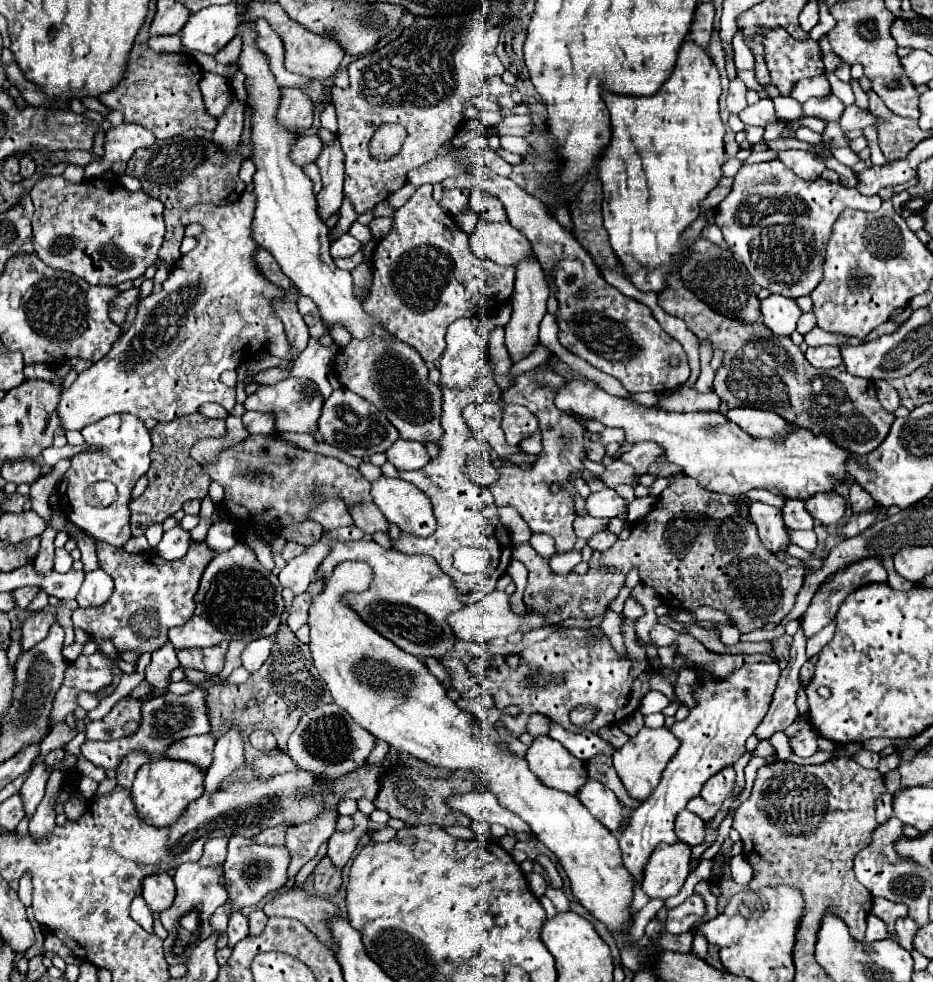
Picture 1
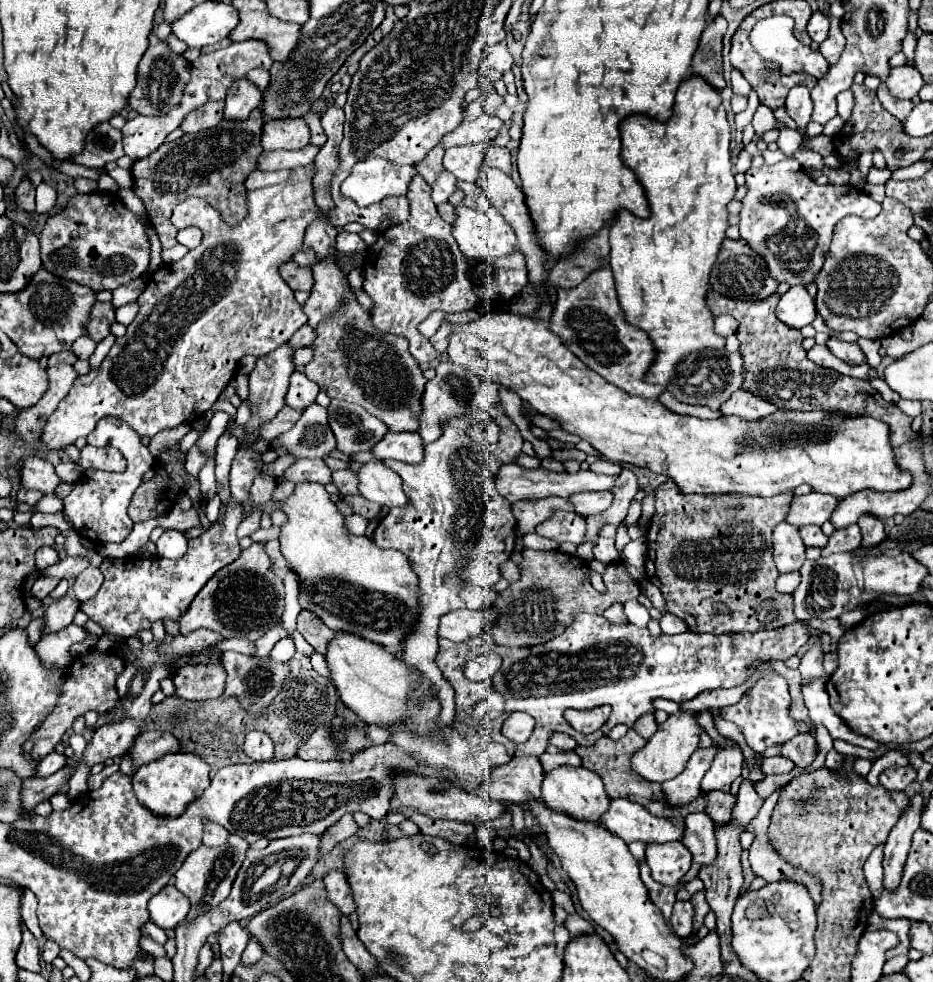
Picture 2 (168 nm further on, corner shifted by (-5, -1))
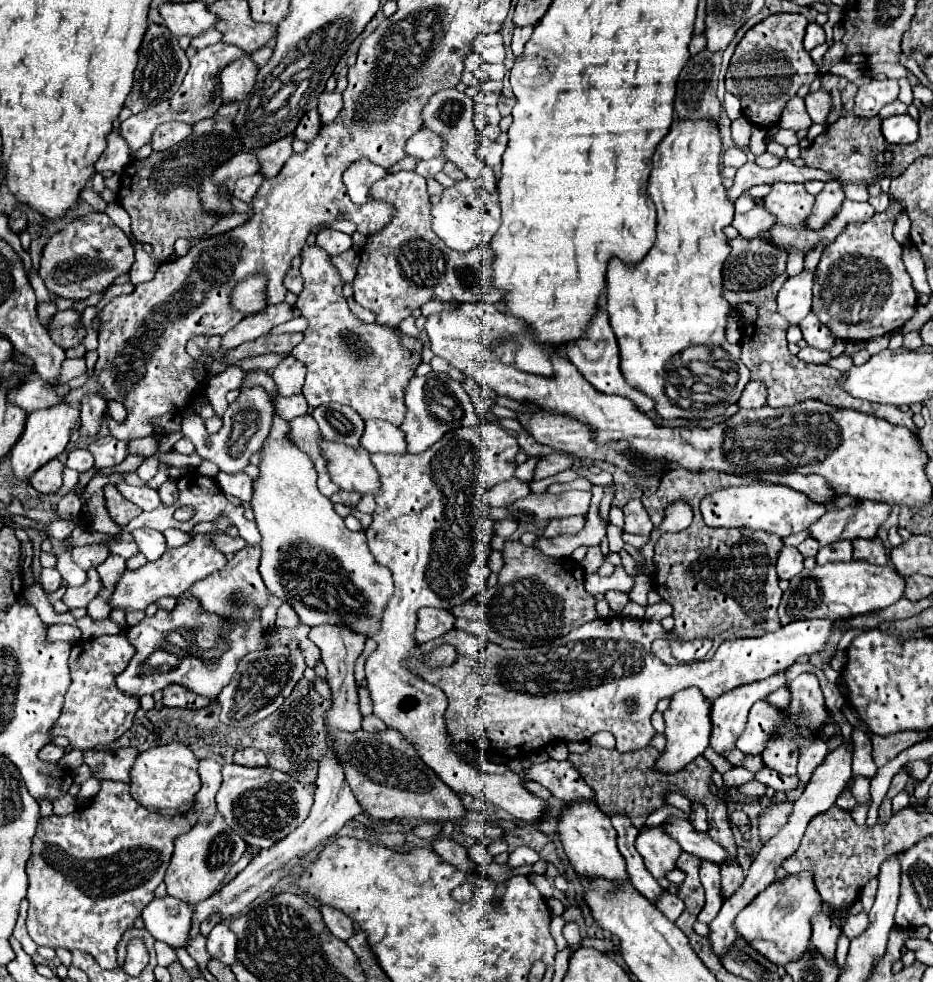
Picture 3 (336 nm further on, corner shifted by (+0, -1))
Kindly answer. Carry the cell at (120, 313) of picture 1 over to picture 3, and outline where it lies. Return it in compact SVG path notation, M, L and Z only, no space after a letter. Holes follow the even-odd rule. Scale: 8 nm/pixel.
M75 309L59 311L59 313L53 317L49 335L51 335L51 339L53 339L57 345L61 345L63 349L69 349L69 347L75 347L75 345L83 343L85 335L87 335L87 329L85 329L85 325L83 325L81 313L75 311Z

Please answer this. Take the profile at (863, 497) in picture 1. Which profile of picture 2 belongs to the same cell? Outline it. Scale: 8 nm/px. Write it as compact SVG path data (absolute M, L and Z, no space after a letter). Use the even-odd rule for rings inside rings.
M862 515L858 521L860 529L862 529L862 547L864 549L872 549L876 545L880 545L886 539L886 531L880 519L872 517L872 515Z

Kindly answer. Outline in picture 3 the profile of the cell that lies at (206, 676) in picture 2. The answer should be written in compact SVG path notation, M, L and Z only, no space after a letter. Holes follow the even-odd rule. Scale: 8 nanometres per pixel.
M171 683L163 689L163 705L167 707L187 707L187 709L201 709L207 707L211 699L197 695L189 691L187 687L179 687L177 683Z

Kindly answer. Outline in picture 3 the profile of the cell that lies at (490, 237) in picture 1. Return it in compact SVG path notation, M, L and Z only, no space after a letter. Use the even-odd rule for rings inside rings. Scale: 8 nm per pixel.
M463 179L457 181L453 187L445 189L441 201L431 207L431 221L433 221L433 231L439 235L439 239L443 239L447 247L463 253L479 245L489 245L493 235L501 227L499 207L491 199L491 195L483 191L477 179Z

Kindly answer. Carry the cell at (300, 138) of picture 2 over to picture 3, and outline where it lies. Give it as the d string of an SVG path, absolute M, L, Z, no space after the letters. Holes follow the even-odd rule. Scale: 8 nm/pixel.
M287 135L275 143L259 147L253 151L261 163L261 173L265 177L275 177L285 161L293 155L293 135Z

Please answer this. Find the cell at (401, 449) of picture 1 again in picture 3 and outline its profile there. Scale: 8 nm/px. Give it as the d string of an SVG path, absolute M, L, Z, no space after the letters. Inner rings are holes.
M377 419L365 421L361 447L365 447L369 453L393 453L393 455L407 453L407 441L403 431L387 421Z

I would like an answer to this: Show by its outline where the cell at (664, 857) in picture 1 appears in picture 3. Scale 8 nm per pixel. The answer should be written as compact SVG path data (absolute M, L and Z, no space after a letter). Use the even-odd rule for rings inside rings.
M661 827L645 829L643 833L639 833L635 845L645 861L645 867L655 879L663 879L677 867L681 847L667 833L663 833Z

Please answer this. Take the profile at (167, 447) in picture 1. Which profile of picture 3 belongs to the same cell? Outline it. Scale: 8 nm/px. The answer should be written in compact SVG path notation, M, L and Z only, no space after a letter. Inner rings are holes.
M105 485L105 499L107 499L107 509L111 519L121 527L125 527L133 517L141 515L141 507L125 499L115 485Z

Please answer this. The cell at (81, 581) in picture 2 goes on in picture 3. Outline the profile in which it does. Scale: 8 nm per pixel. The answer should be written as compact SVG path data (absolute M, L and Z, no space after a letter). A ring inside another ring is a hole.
M63 541L63 553L59 555L59 559L57 559L57 569L59 569L59 573L61 573L61 577L65 579L65 583L69 585L69 587L79 587L79 585L83 585L85 581L87 581L87 573L79 567L79 565L75 565L73 561L71 561L71 557L69 557L69 553L71 553L71 549L69 549L69 543L67 541Z

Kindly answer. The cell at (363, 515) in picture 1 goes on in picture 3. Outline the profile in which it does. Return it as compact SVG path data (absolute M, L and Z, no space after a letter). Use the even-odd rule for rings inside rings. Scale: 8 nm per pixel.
M337 491L337 493L331 497L331 501L333 501L333 503L343 503L343 505L349 505L349 507L355 507L355 505L361 501L361 497L355 495L355 493L349 493L349 491Z

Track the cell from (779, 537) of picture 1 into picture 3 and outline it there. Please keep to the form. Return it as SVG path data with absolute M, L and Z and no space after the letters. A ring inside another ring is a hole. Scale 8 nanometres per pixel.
M783 545L777 557L779 579L793 579L801 569L803 569L803 555L799 555L797 547Z

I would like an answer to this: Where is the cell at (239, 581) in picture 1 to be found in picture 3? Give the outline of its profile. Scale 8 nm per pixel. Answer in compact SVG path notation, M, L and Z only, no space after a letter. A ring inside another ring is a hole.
M247 545L245 549L235 553L235 557L227 563L227 567L207 575L205 579L197 581L189 591L179 595L177 603L183 603L185 599L197 599L207 613L213 613L221 619L227 619L229 623L237 623L239 627L247 629L253 617L261 613L271 599L271 591L267 589L267 585L259 575L259 559L261 559L261 549Z

